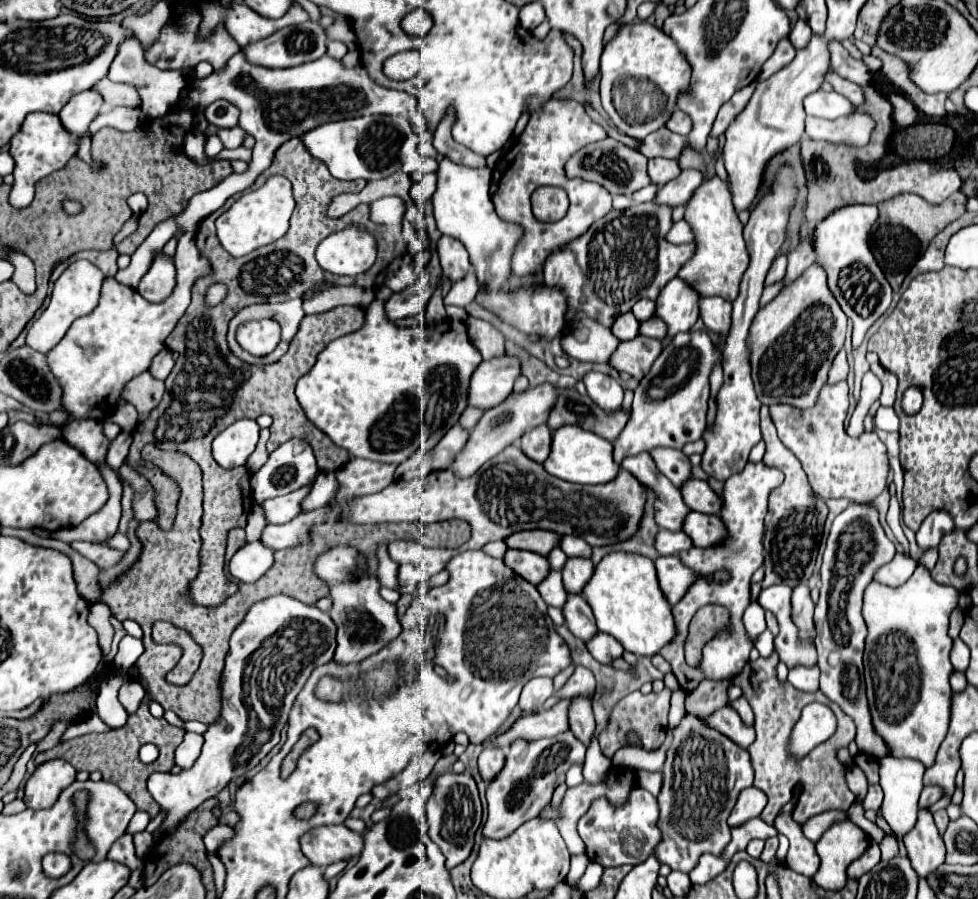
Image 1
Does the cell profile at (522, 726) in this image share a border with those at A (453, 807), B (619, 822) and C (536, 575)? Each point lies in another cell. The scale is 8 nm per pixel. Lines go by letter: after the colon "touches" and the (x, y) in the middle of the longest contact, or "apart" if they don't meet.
A: apart
B: apart
C: apart

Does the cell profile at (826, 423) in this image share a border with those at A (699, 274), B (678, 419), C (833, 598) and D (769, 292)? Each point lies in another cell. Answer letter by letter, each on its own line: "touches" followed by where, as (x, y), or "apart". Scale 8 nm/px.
A: apart
B: apart
C: touches (860, 502)
D: apart

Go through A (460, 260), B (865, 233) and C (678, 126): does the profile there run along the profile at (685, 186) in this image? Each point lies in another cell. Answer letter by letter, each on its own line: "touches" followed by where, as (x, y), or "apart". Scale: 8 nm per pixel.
A: apart
B: apart
C: apart

